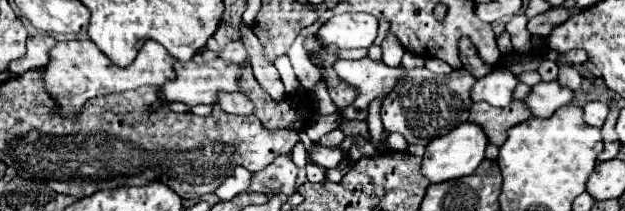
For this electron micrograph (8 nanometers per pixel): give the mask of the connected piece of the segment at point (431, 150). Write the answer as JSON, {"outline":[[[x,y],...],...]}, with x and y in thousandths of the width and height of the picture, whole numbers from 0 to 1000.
{"outline":[[[741,583],[722,611],[722,630],[699,649],[680,697],[674,820],[686,848],[686,867],[709,867],[709,858],[754,829],[766,791],[766,773],[776,754],[776,697],[779,697],[779,649],[773,611],[766,611],[766,592],[757,592],[757,583]]]}

